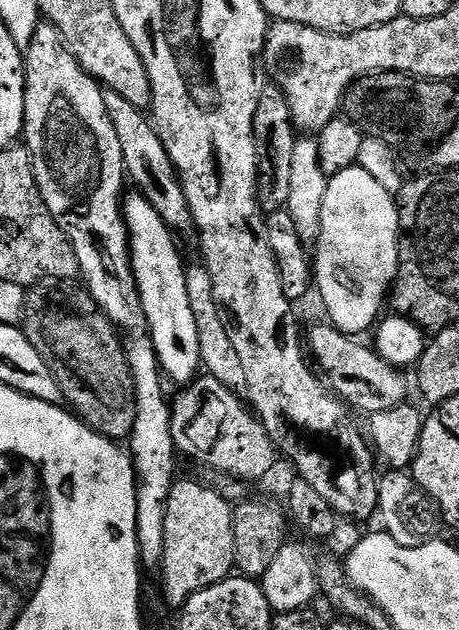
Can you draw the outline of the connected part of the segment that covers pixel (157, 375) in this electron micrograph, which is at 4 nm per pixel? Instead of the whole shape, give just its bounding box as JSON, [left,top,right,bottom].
[21,22,177,573]

